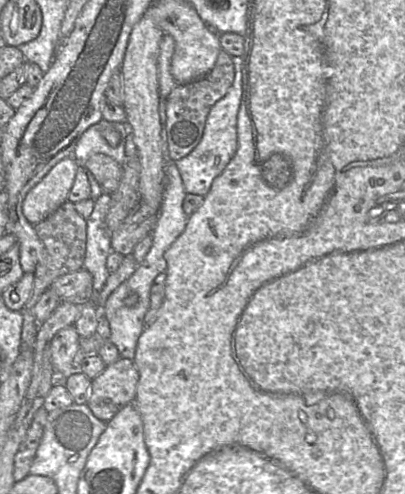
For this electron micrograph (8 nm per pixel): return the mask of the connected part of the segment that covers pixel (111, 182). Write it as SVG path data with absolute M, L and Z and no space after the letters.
M103 153L90 154L83 166L93 174L104 194L111 195L117 189L123 167L113 158Z

